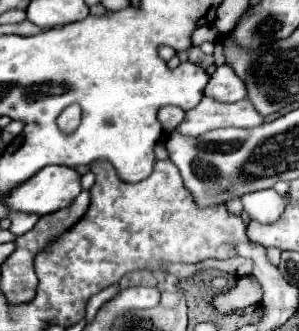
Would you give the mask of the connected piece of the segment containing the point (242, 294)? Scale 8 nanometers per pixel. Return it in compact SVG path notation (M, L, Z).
M244 276L236 282L234 288L228 292L218 294L212 304L222 314L230 314L236 310L242 310L246 306L256 305L262 301L263 290L254 276Z

